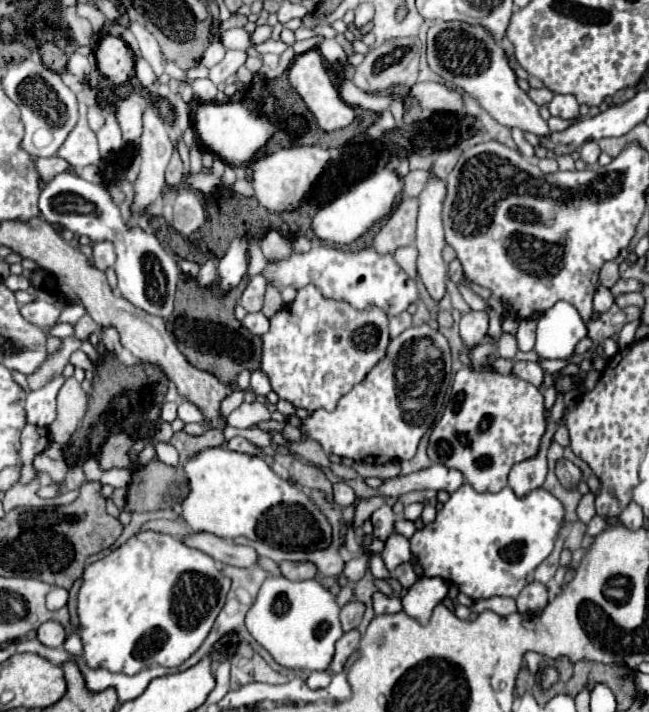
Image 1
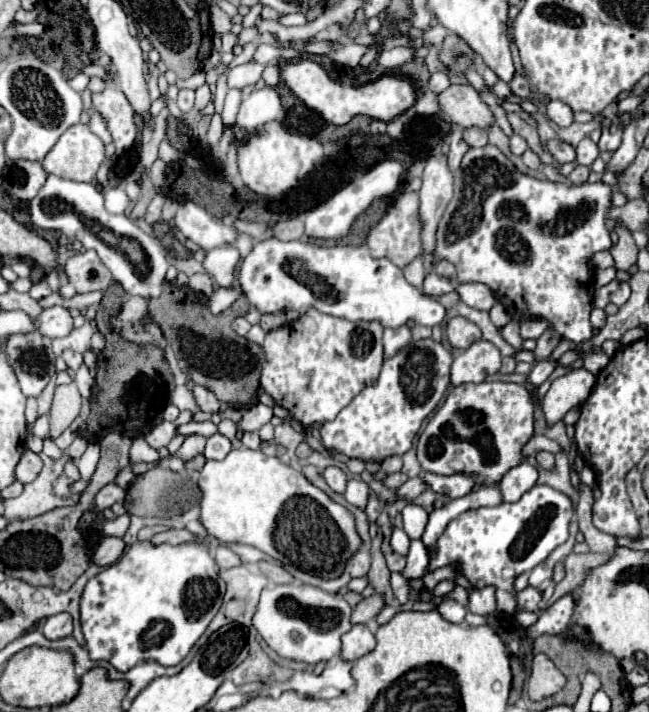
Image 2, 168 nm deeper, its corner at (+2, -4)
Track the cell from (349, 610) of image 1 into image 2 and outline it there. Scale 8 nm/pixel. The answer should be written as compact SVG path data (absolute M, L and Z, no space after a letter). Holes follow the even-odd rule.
M373 593L371 597L363 599L363 601L353 609L351 621L353 621L353 623L369 623L369 621L371 621L383 607L385 607L385 599L383 599L383 595Z

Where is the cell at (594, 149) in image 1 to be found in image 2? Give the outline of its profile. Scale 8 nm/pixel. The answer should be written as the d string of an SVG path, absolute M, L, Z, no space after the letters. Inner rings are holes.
M589 137L581 139L579 145L575 147L575 151L577 151L577 163L579 163L579 165L587 165L587 167L589 167L589 165L597 159L597 155L599 155L597 145L595 145Z

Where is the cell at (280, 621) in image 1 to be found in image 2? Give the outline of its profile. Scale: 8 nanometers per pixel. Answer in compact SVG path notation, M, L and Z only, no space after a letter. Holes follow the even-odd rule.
M305 583L269 585L261 593L253 625L281 657L315 665L319 661L329 661L341 651L341 635L351 629L351 611L351 605L339 593L331 595Z

